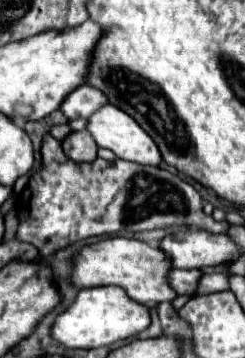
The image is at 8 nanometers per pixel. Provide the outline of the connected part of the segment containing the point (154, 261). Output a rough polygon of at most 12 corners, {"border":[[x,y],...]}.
{"border":[[134,238],[74,258],[78,288],[122,286],[140,304],[172,302],[170,258]]}

